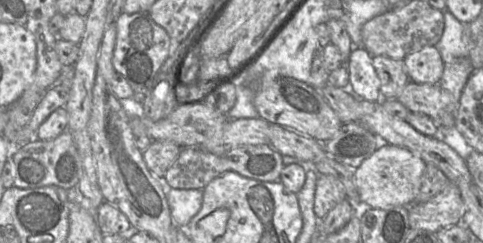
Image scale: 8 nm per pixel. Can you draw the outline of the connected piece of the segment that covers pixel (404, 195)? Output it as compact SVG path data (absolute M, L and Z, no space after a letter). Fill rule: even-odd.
M382 142L371 156L354 169L354 178L360 200L371 208L388 209L410 206L420 191L426 163L408 149Z

